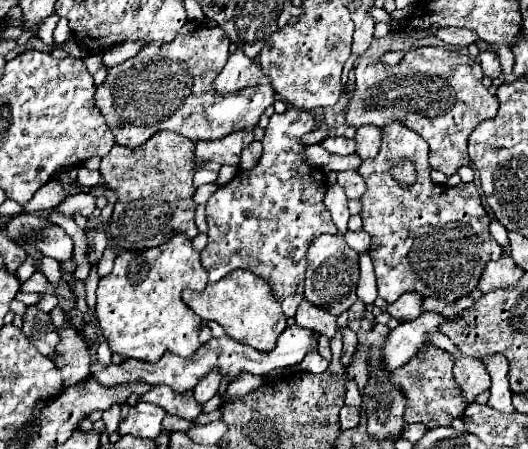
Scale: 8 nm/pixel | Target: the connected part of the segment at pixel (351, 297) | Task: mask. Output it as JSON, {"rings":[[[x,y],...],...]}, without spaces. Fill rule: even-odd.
{"rings":[[[322,234],[312,240],[308,248],[308,268],[306,268],[306,290],[304,296],[308,302],[326,308],[330,314],[340,316],[356,302],[356,286],[358,286],[358,252],[352,250],[344,236]]]}

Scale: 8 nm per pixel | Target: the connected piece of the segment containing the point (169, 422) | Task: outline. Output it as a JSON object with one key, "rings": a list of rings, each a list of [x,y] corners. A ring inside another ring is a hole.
{"rings":[[[166,414],[166,418],[162,420],[162,426],[164,426],[164,430],[168,430],[168,432],[178,432],[178,430],[186,432],[186,428],[196,426],[196,424],[190,422],[190,420],[184,420],[184,418],[178,418],[178,416],[172,416],[172,414]]]}

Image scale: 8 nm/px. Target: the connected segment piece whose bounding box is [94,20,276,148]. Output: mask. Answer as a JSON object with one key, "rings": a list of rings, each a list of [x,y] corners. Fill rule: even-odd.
{"rings":[[[188,20],[172,42],[150,42],[134,58],[110,68],[106,82],[96,88],[94,100],[116,136],[116,144],[136,148],[160,130],[172,130],[192,142],[216,140],[230,132],[256,126],[264,110],[274,104],[276,92],[270,84],[244,88],[228,96],[220,96],[212,88],[212,80],[226,64],[228,42],[220,26],[210,28]]]}

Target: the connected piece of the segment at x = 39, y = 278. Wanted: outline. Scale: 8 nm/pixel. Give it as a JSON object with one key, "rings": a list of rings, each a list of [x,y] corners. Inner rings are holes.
{"rings":[[[34,272],[32,274],[32,278],[30,280],[26,280],[20,288],[24,290],[24,292],[46,292],[48,290],[48,286],[50,286],[50,282],[42,276],[42,272]]]}

